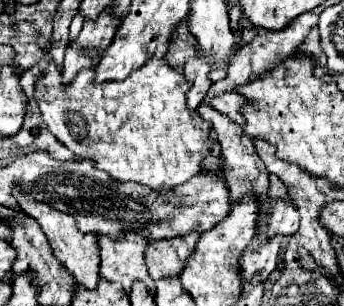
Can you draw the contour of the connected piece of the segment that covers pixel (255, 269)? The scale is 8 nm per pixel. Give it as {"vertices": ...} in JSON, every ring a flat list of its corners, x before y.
{"vertices":[[257,229,253,245,245,247,245,255,241,255,241,275,243,275,243,279,251,281,255,275,259,275,259,279,265,281,277,265,279,245,281,245,281,237,275,237,273,241,263,243,259,239,259,229]]}

